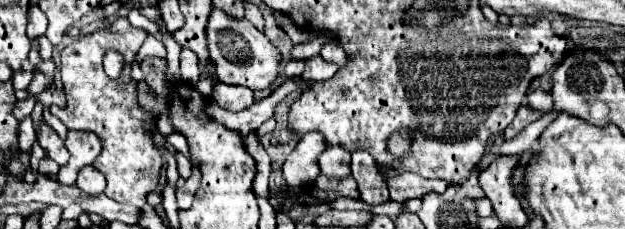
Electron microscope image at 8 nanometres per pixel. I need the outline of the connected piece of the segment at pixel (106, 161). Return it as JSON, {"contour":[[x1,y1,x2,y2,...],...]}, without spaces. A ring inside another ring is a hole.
{"contour":[[117,18,109,28,71,42,61,52,59,66,63,88,67,94,67,108,55,112,67,128,95,132,101,138,103,152,97,156,93,166,107,178,105,194,119,204,131,204,137,208,143,208,147,202,147,194,157,188,159,170,163,164,161,154,153,148,151,136,143,130,143,122,153,118,139,110,135,82,127,72,145,36,147,32,141,28,133,28,127,18],[107,50,117,50,125,58,125,68,117,80,111,80,103,70,103,56]]}

